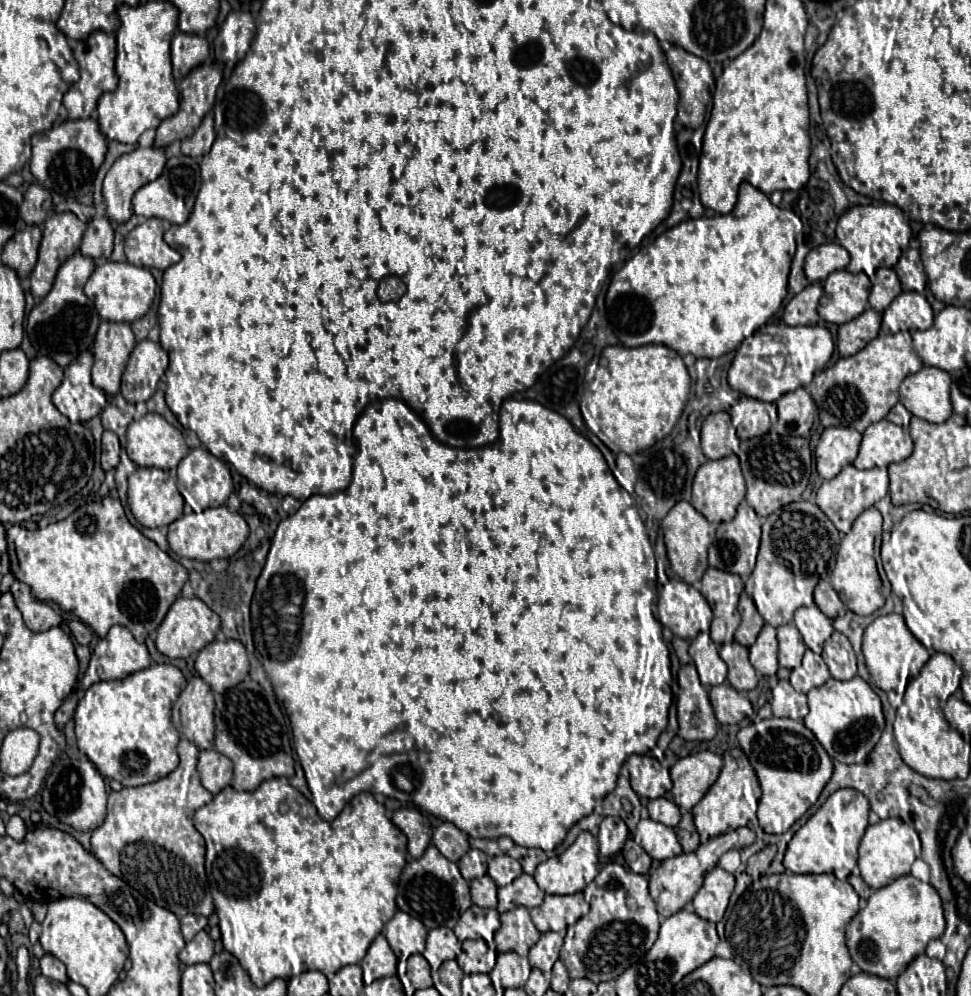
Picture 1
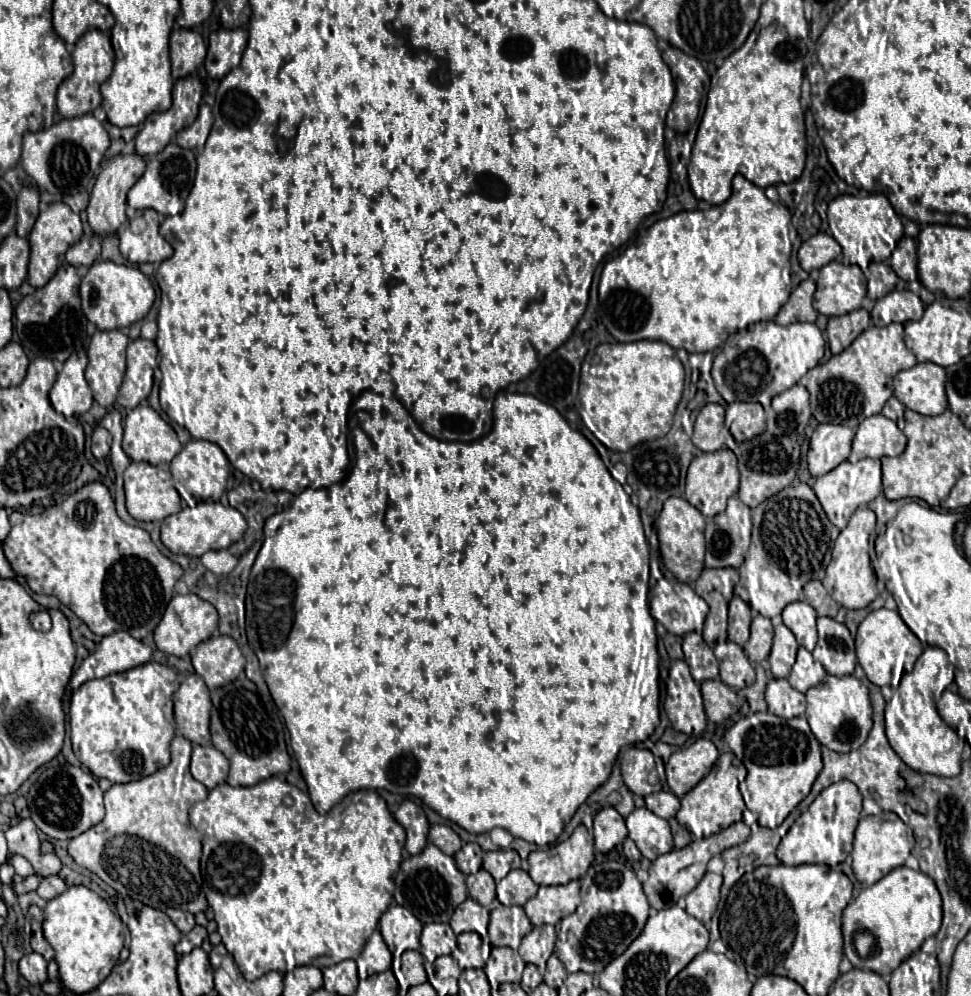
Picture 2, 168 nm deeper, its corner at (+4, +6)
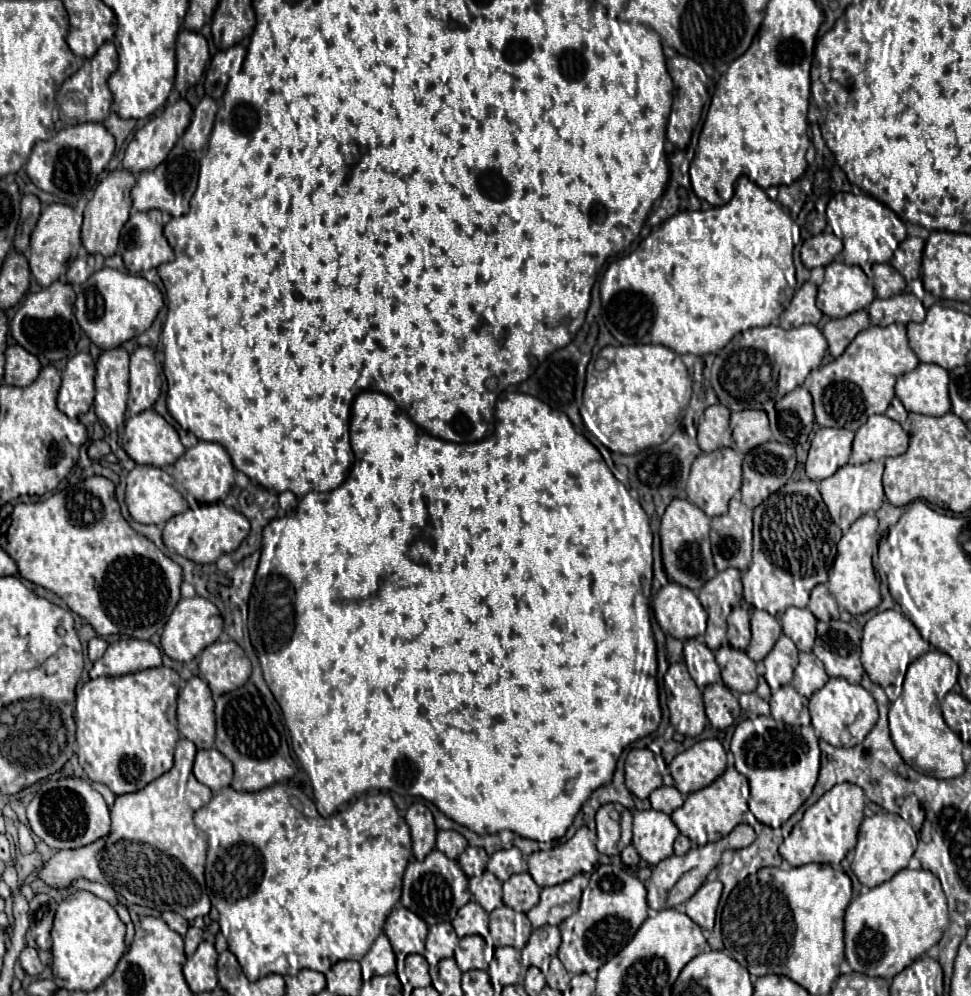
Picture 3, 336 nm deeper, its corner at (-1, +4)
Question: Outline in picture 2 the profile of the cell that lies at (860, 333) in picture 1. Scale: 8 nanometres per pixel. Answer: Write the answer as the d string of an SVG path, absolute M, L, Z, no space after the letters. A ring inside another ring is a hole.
M855 310L841 318L831 318L827 324L827 338L829 348L833 354L843 352L871 322L871 316L867 310Z

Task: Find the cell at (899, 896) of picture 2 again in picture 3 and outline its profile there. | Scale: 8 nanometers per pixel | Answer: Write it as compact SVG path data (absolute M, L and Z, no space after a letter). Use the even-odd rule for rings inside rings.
M900 870L888 882L864 890L846 908L846 960L854 972L892 980L900 970L940 942L950 926L940 880L928 870Z

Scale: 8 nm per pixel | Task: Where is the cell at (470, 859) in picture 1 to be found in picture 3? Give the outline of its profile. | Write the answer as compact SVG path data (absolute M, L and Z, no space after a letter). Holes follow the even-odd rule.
M468 846L464 850L464 854L458 858L460 868L464 870L464 874L470 876L480 876L484 872L488 862L488 854L484 848L476 848L476 846Z

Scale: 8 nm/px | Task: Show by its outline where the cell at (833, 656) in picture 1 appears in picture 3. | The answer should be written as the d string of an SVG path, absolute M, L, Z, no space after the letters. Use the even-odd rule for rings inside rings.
M830 620L818 622L818 638L812 652L822 660L830 678L846 678L850 684L858 684L864 668L860 662L862 632L848 622Z

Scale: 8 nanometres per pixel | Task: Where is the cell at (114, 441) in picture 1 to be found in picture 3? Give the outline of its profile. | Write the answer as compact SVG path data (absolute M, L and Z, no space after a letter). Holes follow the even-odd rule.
M103 439L93 441L88 448L88 455L93 460L99 460L110 452L110 446Z

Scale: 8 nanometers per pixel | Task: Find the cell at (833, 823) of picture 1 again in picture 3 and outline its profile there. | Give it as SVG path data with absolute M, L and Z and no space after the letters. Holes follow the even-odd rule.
M844 782L828 790L816 804L812 804L802 820L792 828L790 836L780 846L780 856L790 866L802 866L810 862L826 862L838 866L846 852L856 846L860 822L864 818L864 792L860 786Z

